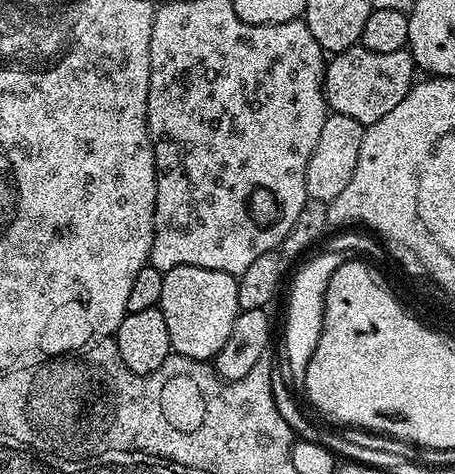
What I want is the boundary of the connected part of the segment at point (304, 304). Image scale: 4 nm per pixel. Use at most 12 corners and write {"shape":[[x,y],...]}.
{"shape":[[333,250],[295,274],[285,318],[290,374],[302,381],[322,334],[327,284],[357,254]]}

